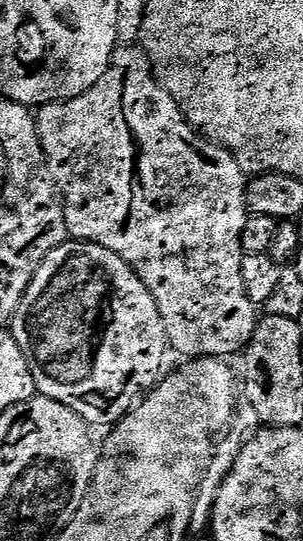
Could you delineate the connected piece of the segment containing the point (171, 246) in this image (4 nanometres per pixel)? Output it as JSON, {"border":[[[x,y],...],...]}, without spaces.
{"border":[[[135,49],[131,53],[130,59],[122,60],[121,57],[115,58],[113,60],[112,66],[106,71],[105,77],[95,85],[92,89],[88,89],[88,93],[84,93],[80,97],[75,99],[68,99],[64,103],[48,103],[45,107],[37,108],[36,111],[36,122],[38,125],[38,139],[42,142],[42,152],[46,155],[46,161],[49,168],[53,171],[55,176],[60,175],[63,179],[62,183],[60,181],[60,194],[64,202],[66,209],[66,229],[67,232],[72,233],[73,238],[75,235],[75,240],[85,241],[88,243],[98,243],[104,249],[108,249],[112,253],[116,253],[120,256],[128,266],[132,268],[139,277],[144,281],[144,285],[152,293],[156,305],[160,309],[160,315],[162,320],[166,325],[166,332],[170,338],[170,345],[174,348],[175,352],[179,356],[190,355],[191,360],[196,359],[216,359],[219,357],[230,357],[226,355],[234,355],[237,353],[245,352],[246,346],[250,343],[250,338],[254,332],[254,326],[258,323],[260,318],[259,312],[254,312],[256,310],[256,304],[253,299],[251,299],[249,292],[246,291],[246,277],[242,275],[242,261],[244,258],[244,250],[242,247],[242,234],[246,229],[246,223],[248,220],[248,212],[246,210],[246,188],[248,186],[248,176],[240,169],[240,165],[234,160],[234,155],[231,151],[227,151],[226,148],[220,146],[218,143],[212,143],[205,135],[199,133],[195,128],[191,127],[190,122],[186,120],[185,115],[183,115],[182,110],[178,107],[177,101],[170,96],[169,93],[161,87],[154,78],[152,74],[152,68],[150,66],[150,60],[146,57],[146,52],[141,49]]]}

